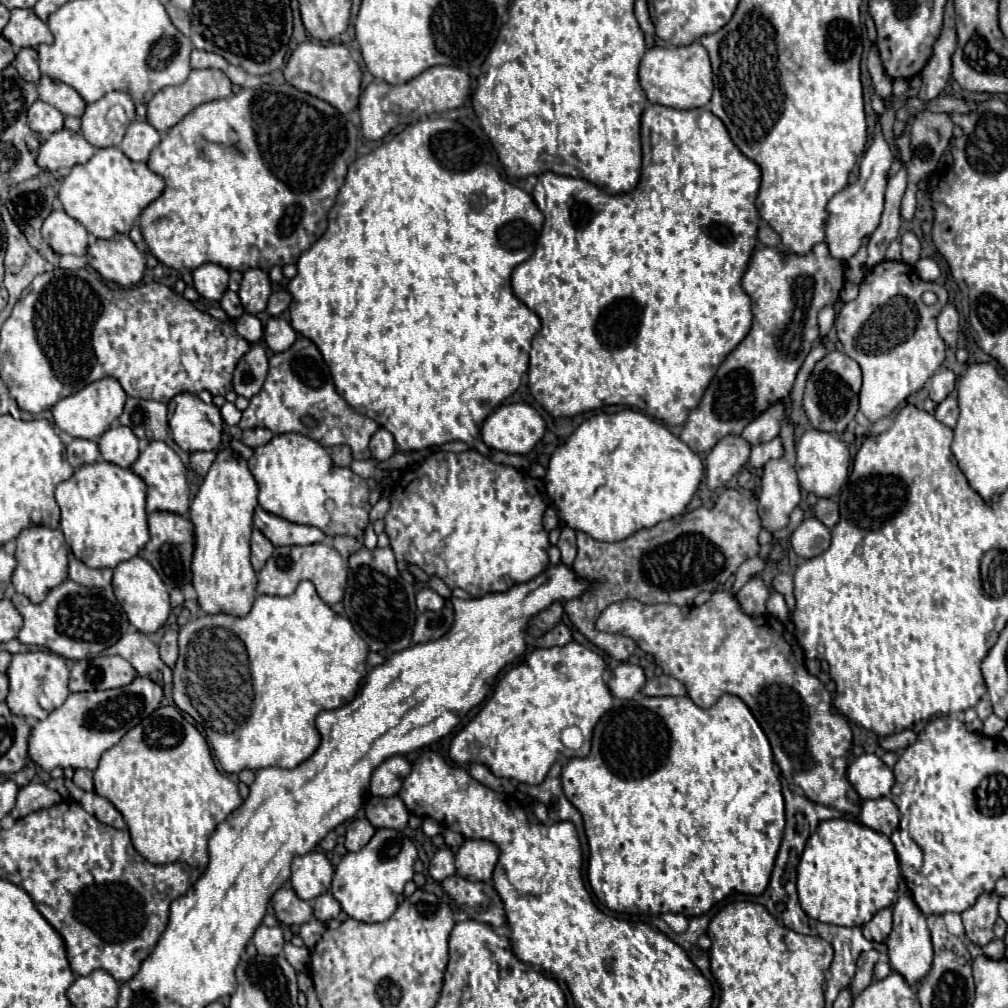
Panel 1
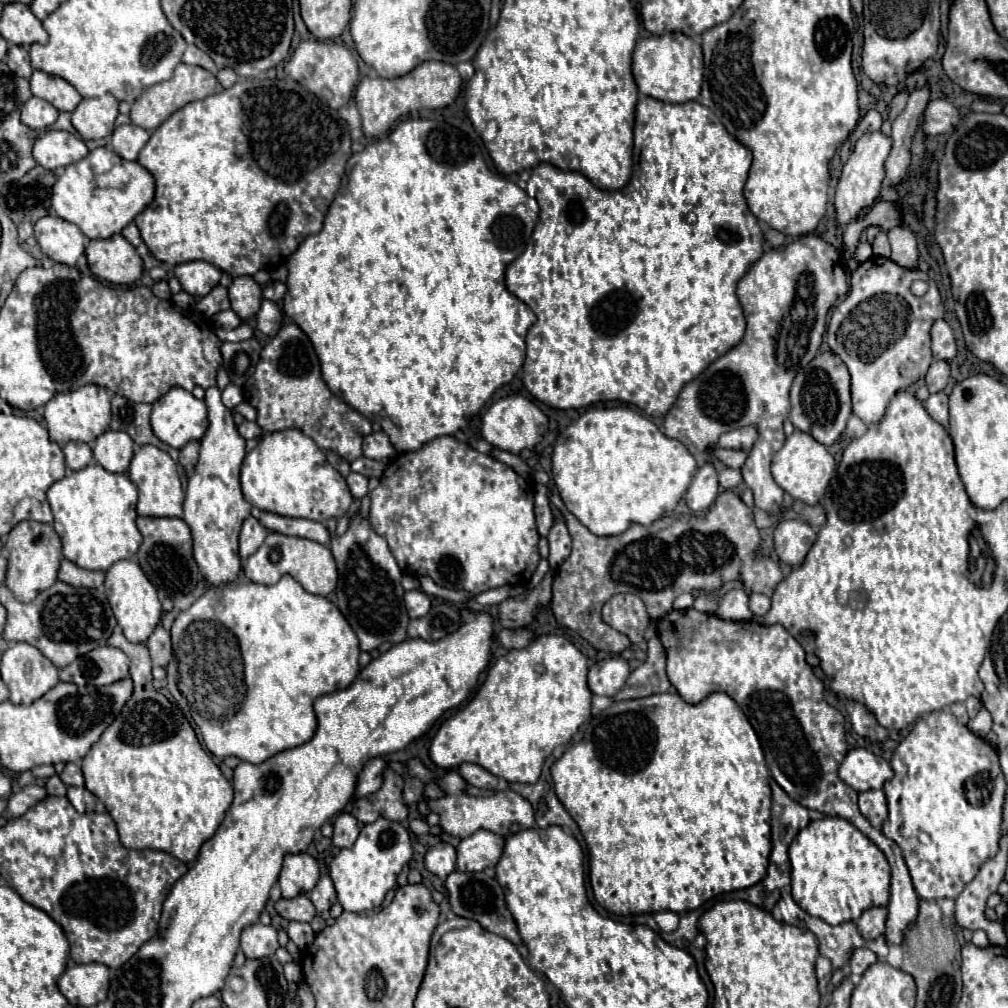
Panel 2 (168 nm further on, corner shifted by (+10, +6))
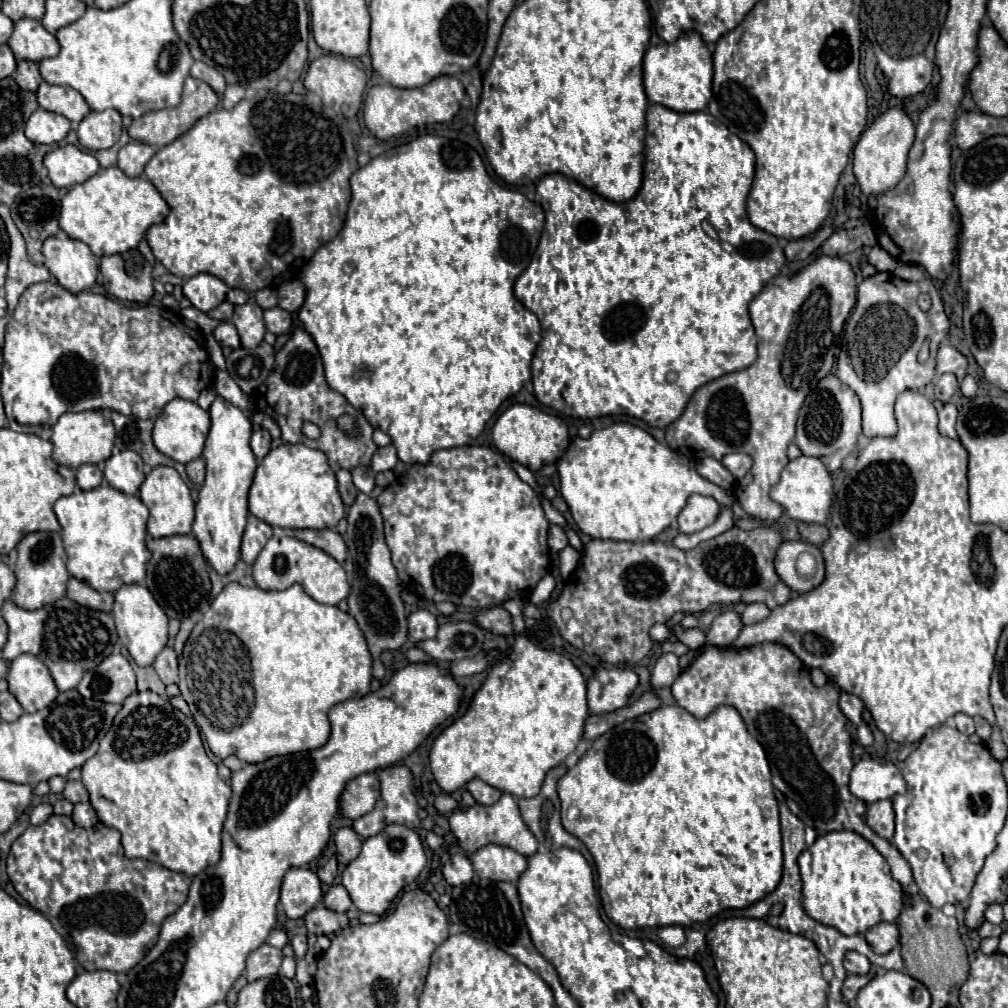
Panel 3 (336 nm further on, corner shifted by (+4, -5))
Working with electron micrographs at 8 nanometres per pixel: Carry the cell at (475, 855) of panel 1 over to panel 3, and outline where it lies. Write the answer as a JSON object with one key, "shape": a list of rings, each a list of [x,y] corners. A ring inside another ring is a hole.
{"shape":[[[484,846],[478,852],[470,856],[474,864],[474,872],[478,878],[486,880],[506,880],[506,882],[518,882],[520,874],[528,868],[526,856],[518,854],[512,848],[504,846]]]}

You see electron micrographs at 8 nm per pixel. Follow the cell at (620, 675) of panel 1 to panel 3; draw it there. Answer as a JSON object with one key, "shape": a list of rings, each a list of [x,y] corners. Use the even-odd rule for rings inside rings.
{"shape":[[[596,668],[588,680],[588,710],[604,714],[628,704],[628,696],[638,686],[638,674],[628,668]]]}

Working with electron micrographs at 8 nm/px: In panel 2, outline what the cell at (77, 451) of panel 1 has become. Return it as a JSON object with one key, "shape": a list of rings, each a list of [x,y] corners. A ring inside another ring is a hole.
{"shape":[[[70,441],[62,447],[64,457],[66,457],[66,465],[70,469],[82,469],[84,465],[88,465],[92,461],[92,449],[88,443],[80,443],[80,441]]]}

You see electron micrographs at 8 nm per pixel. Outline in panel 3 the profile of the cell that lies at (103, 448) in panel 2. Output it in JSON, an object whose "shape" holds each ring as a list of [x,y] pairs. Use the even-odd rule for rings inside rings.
{"shape":[[[122,450],[104,464],[104,478],[114,490],[134,496],[144,482],[144,464],[136,452]]]}

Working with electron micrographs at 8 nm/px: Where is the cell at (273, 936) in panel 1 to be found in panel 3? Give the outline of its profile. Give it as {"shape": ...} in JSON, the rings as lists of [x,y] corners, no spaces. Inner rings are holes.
{"shape":[[[262,944],[246,960],[246,978],[248,978],[248,982],[274,976],[280,970],[282,958],[284,958],[284,954],[282,954],[280,948],[274,948],[270,944]]]}

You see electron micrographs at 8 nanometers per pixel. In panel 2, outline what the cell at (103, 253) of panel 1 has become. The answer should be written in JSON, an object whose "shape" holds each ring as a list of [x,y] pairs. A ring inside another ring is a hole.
{"shape":[[[120,235],[108,239],[94,239],[86,247],[90,271],[116,285],[136,283],[142,275],[142,259],[136,249]]]}

